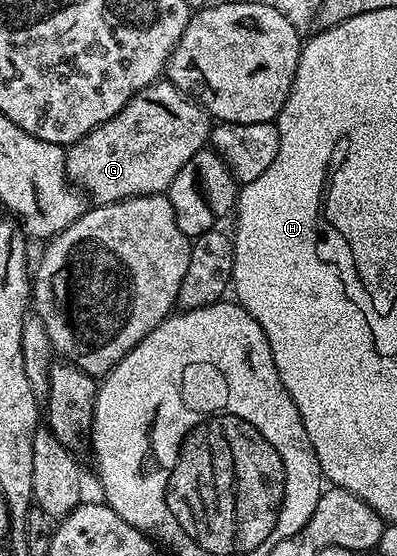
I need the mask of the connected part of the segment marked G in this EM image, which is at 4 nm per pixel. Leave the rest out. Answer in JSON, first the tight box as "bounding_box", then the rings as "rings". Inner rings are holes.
{"bounding_box":[67,79,213,205],"rings":[[[160,79],[155,84],[145,87],[125,103],[125,107],[113,119],[101,123],[83,140],[70,146],[67,154],[67,180],[78,187],[92,202],[108,205],[114,201],[124,201],[130,197],[166,194],[173,183],[177,171],[197,155],[208,144],[213,128],[213,118],[202,105],[191,100],[174,83]]]}

